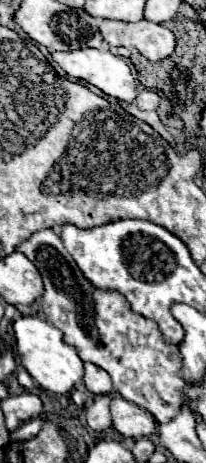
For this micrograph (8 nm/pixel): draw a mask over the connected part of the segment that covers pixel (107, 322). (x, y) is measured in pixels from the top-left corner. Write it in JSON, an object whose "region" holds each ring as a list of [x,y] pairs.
{"region":[[[50,228],[34,232],[18,246],[18,250],[42,274],[42,310],[48,322],[64,332],[64,340],[80,350],[80,358],[84,358],[84,362],[94,362],[110,374],[114,390],[122,398],[146,408],[160,424],[174,418],[182,404],[188,404],[184,380],[180,378],[182,358],[178,346],[166,344],[160,338],[156,322],[140,318],[140,314],[132,314],[122,294],[96,290],[80,274],[60,236]]]}

